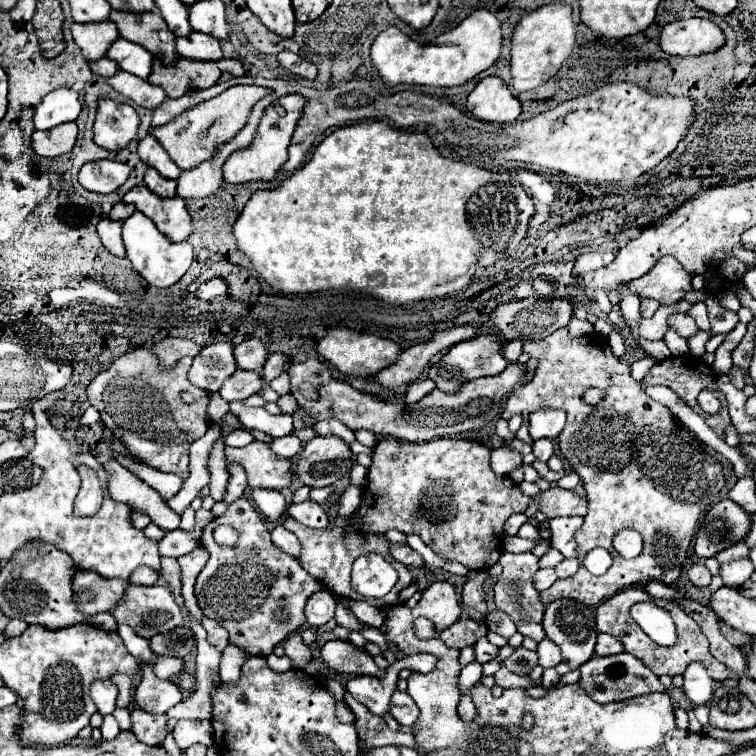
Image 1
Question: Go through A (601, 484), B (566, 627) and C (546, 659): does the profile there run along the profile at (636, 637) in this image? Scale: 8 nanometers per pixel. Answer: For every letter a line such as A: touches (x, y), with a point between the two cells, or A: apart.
A: touches (617, 592)
B: touches (594, 621)
C: apart

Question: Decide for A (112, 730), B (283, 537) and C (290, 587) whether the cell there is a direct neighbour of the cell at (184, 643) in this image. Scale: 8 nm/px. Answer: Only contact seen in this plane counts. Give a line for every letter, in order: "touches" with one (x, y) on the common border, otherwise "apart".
A: apart
B: apart
C: apart

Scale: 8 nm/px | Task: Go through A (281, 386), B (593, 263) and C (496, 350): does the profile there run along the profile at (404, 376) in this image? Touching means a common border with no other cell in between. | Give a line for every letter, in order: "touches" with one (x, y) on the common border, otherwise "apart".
A: apart
B: apart
C: touches (462, 340)

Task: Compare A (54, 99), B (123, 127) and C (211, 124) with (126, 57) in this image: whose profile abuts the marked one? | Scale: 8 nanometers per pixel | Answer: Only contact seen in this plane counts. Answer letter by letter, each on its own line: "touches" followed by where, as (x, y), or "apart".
A: apart
B: apart
C: apart

